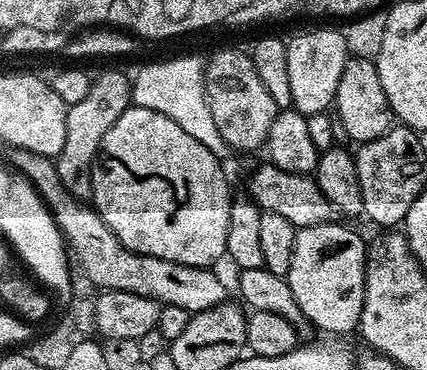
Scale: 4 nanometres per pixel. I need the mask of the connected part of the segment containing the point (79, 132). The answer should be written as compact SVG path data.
M104 70L93 77L90 96L86 96L79 104L68 107L66 116L66 144L62 144L62 152L56 155L56 171L58 180L74 197L81 200L92 196L92 167L96 165L96 156L100 153L102 136L114 128L114 120L122 116L132 105L132 84L129 75L120 70Z

